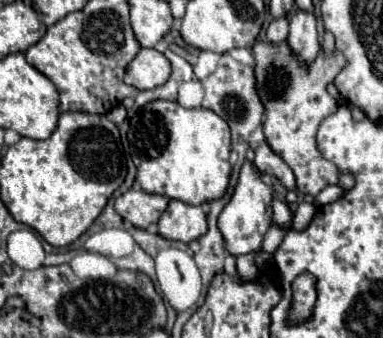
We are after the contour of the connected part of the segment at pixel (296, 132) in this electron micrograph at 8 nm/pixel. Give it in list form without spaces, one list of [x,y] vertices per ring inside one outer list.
[[[259,40],[251,46],[255,58],[255,80],[257,94],[265,106],[263,134],[269,148],[281,156],[297,178],[297,190],[303,194],[317,196],[325,186],[339,182],[339,170],[333,162],[325,160],[315,146],[315,134],[323,118],[337,112],[339,102],[327,92],[327,84],[345,68],[347,60],[339,50],[325,54],[323,50],[311,64],[303,64],[297,54],[289,48],[287,40],[273,44],[269,40]]]

